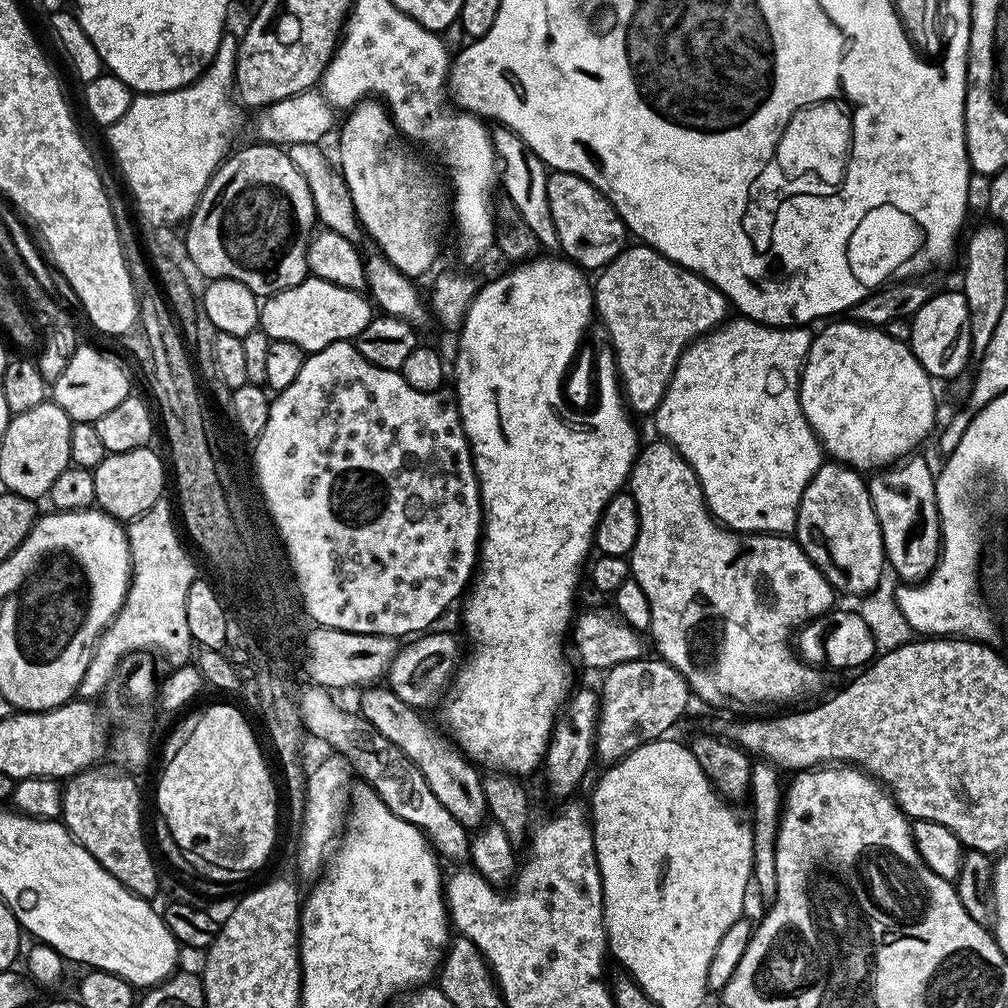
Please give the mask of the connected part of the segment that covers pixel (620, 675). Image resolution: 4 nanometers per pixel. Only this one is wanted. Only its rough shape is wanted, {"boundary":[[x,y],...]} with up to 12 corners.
{"boundary":[[665,660],[607,669],[595,757],[665,737],[692,702]]}

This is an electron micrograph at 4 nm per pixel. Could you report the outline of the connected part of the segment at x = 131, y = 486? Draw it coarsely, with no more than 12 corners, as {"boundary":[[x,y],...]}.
{"boundary":[[155,447],[113,452],[92,473],[100,511],[136,522],[160,503]]}

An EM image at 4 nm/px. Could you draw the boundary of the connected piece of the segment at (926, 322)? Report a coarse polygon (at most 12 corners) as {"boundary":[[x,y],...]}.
{"boundary":[[937,291],[911,317],[912,353],[951,382],[969,366],[970,310]]}

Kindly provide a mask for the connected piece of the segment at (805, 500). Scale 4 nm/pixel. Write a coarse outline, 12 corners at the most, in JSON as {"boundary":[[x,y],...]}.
{"boundary":[[821,463],[794,539],[837,593],[886,575],[867,481]]}

